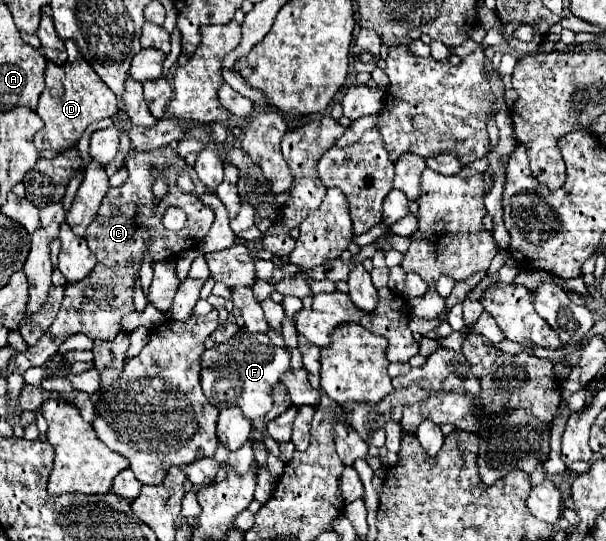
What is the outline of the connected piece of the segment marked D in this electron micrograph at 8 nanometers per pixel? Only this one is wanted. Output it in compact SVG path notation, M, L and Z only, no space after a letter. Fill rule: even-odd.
M66 40L66 52L68 60L66 64L58 66L54 62L46 64L46 88L40 94L38 100L38 116L44 120L44 128L34 136L36 150L52 150L52 152L64 152L78 144L82 132L94 124L96 120L102 120L106 116L116 116L118 112L118 98L102 80L98 80L98 74L86 64L82 54L78 52L74 40Z

